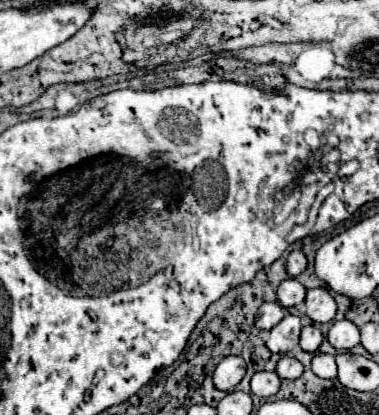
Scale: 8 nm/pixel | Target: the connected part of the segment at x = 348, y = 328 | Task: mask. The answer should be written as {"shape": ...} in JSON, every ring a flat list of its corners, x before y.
{"shape":[[336,321,328,331,328,341,336,351,350,351,360,343,360,331,352,321]]}

